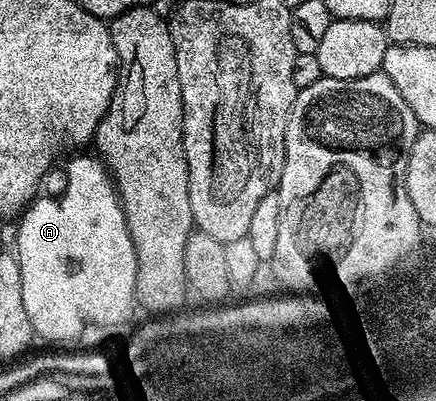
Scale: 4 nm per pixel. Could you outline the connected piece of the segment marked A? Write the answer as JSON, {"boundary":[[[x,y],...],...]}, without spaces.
{"boundary":[[[94,154],[76,157],[66,168],[66,189],[63,190],[62,196],[39,195],[21,213],[18,222],[18,250],[16,249],[16,257],[19,262],[20,277],[23,283],[24,307],[28,312],[28,319],[34,331],[34,336],[38,340],[47,340],[50,343],[47,345],[57,346],[59,349],[78,348],[77,350],[94,350],[102,346],[105,340],[114,340],[117,336],[125,337],[131,327],[130,319],[134,316],[134,308],[136,309],[136,297],[134,295],[136,290],[136,250],[132,246],[132,238],[128,234],[128,222],[124,218],[122,203],[118,200],[118,191],[114,189],[114,182],[110,179],[110,174],[106,171],[106,166],[101,159]]]}

